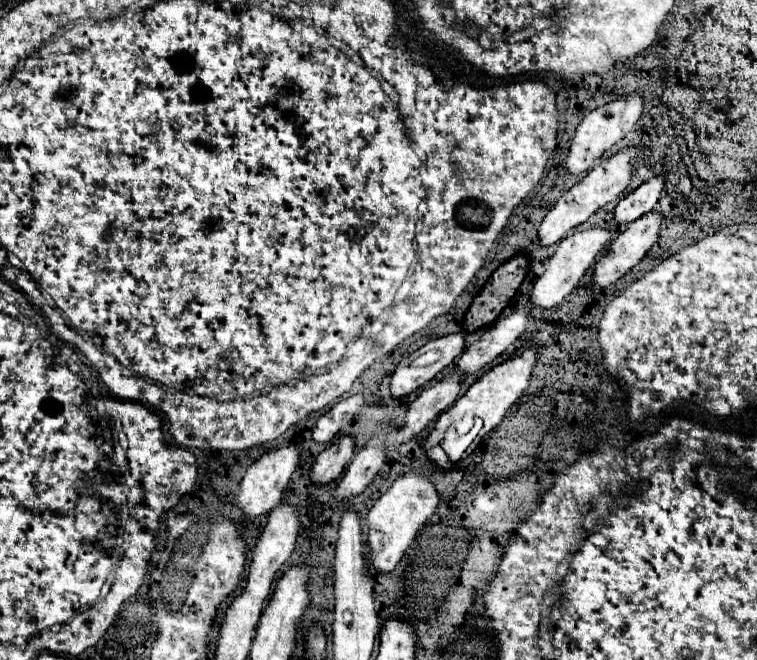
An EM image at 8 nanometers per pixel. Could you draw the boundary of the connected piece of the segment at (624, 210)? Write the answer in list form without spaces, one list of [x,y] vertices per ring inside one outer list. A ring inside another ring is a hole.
[[[662,172],[662,174],[646,180],[642,186],[638,186],[626,198],[622,198],[614,210],[616,222],[628,224],[628,222],[634,222],[636,218],[640,218],[642,214],[650,212],[656,206],[660,192],[664,190],[664,182],[666,182],[666,174]]]

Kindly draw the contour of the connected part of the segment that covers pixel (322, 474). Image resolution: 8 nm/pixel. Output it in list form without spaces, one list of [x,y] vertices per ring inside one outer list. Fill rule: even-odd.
[[[350,434],[340,436],[334,440],[328,450],[320,452],[314,466],[312,466],[312,480],[316,484],[334,482],[346,468],[346,464],[352,460],[354,454],[354,438]]]

